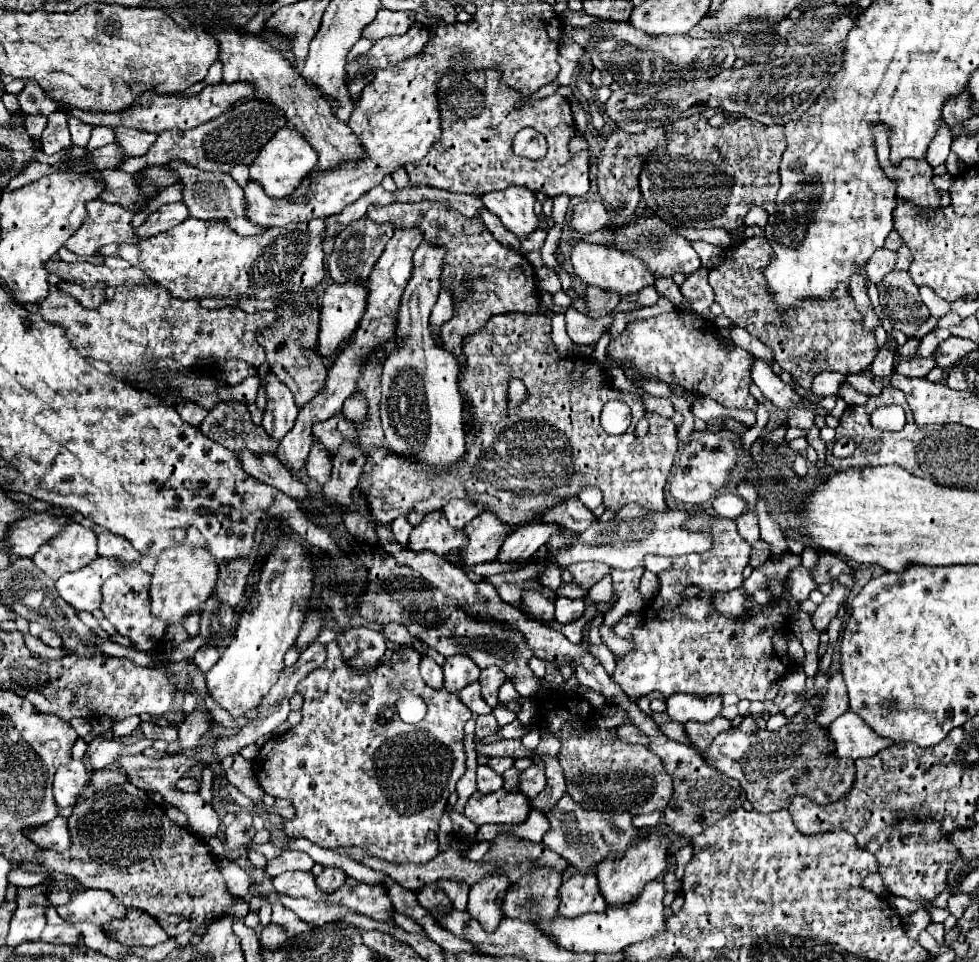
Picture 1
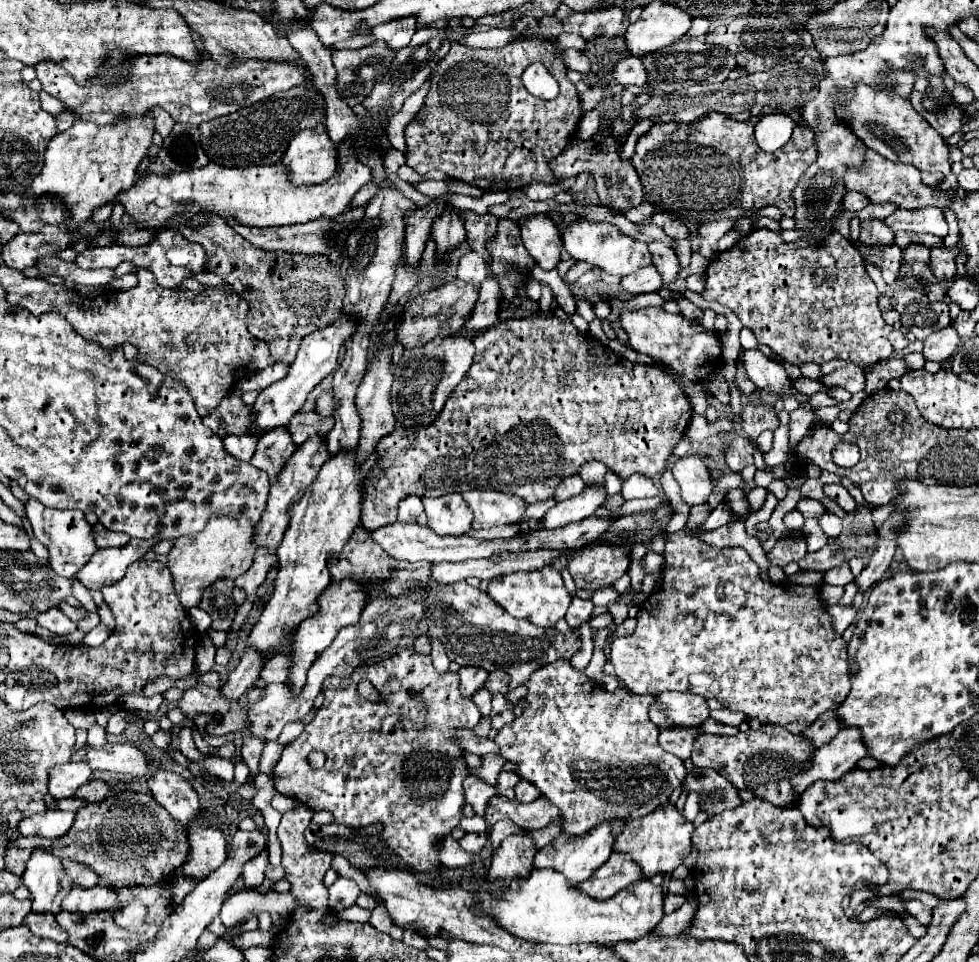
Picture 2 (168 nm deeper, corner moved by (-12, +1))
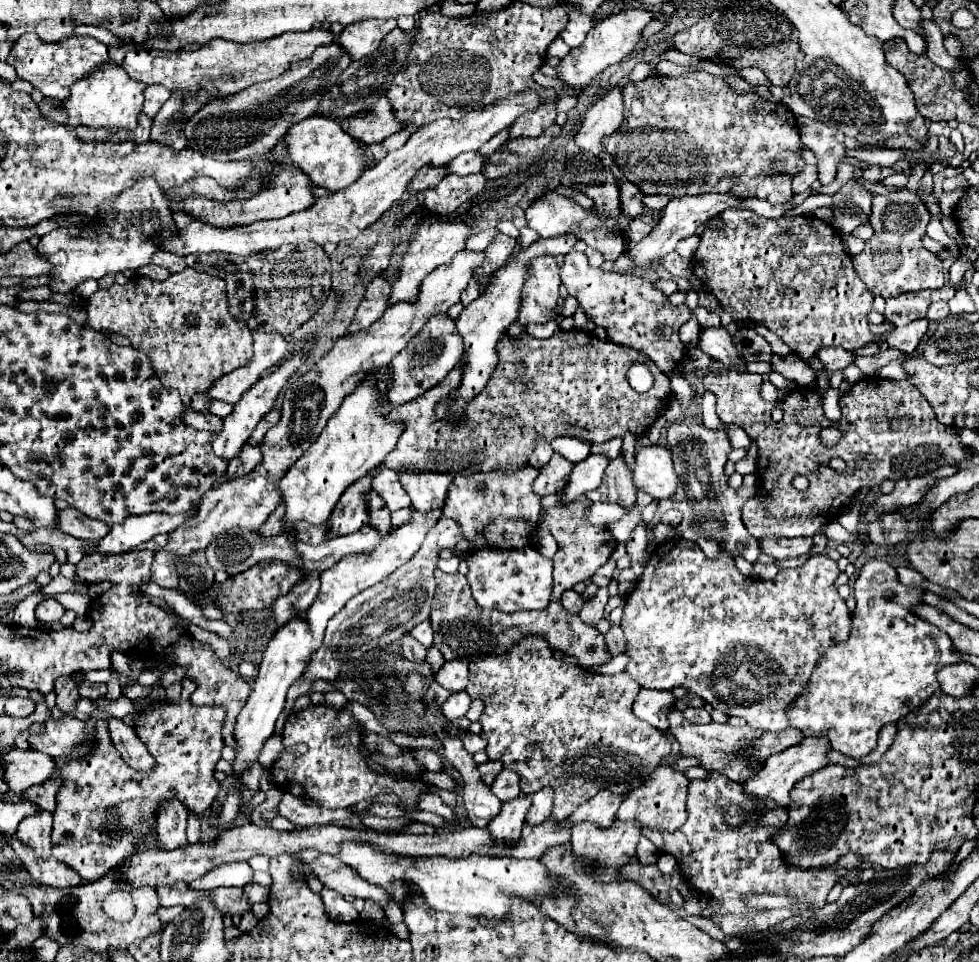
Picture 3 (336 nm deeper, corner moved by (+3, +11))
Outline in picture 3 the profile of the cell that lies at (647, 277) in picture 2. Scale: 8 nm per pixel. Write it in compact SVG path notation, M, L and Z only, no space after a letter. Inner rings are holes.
M710 191L710 193L704 193L704 195L680 195L680 197L672 199L668 203L668 207L662 211L662 217L660 217L658 225L652 229L652 233L646 239L642 239L640 243L636 243L628 249L628 255L636 261L638 267L650 269L652 259L666 257L668 253L672 253L676 249L678 241L694 235L698 225L702 225L704 221L708 221L714 215L720 215L726 209L742 209L744 201L746 201L746 197L742 197L742 195L718 193L718 191Z

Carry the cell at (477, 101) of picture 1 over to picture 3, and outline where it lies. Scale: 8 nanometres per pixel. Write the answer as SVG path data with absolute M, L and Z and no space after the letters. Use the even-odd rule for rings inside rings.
M512 1L502 11L476 11L468 17L446 17L440 11L424 15L406 65L394 75L386 93L396 119L418 127L442 117L458 121L466 113L502 99L508 93L534 89L544 97L544 105L520 115L510 127L510 137L542 135L556 119L556 95L552 89L536 85L532 75L546 61L548 45L564 31L566 23L568 15L560 5L542 9L522 1Z

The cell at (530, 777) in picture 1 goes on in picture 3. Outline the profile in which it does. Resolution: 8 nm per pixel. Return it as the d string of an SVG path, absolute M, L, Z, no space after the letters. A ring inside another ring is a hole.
M502 769L494 783L490 785L490 789L500 801L516 799L520 795L520 777L510 769Z

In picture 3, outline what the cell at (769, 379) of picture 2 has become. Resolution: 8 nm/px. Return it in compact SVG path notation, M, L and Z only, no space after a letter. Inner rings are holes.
M714 327L714 329L704 329L700 331L698 337L698 347L710 355L712 359L730 365L730 367L738 367L744 365L742 359L738 359L738 351L736 345L730 339L730 333L724 327Z

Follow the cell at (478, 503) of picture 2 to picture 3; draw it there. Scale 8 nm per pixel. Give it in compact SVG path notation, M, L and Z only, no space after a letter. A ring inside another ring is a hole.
M524 465L522 469L514 471L514 473L502 473L502 471L488 471L488 473L470 473L470 475L456 475L454 481L450 483L448 487L448 497L446 497L446 503L444 503L444 517L450 517L454 519L462 531L464 531L464 537L474 545L474 552L470 554L470 558L466 561L468 565L468 583L472 587L472 595L476 599L476 603L484 609L498 609L498 611L504 611L504 613L512 613L512 611L530 611L530 609L544 609L550 601L550 593L552 593L552 559L546 559L542 557L534 545L532 545L532 533L536 531L538 527L538 519L540 519L540 513L542 513L542 497L536 495L532 491L532 483L536 479L536 475L540 473L540 469L532 467L532 465Z

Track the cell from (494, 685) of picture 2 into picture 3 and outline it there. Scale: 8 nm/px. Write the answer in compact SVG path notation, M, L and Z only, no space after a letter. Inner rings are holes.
M528 635L528 639L522 639L520 643L516 643L516 647L508 649L506 653L502 655L494 655L494 657L488 657L488 659L478 659L478 661L472 661L468 665L470 669L470 681L468 681L468 687L466 687L466 693L472 697L472 699L480 699L484 701L484 713L480 715L480 723L482 723L482 737L488 741L488 747L486 747L486 753L490 759L498 759L504 763L506 769L512 769L520 775L520 787L524 794L531 794L544 786L550 786L554 789L554 809L552 809L552 815L556 819L566 819L568 815L572 815L572 811L576 811L576 807L580 807L580 803L586 803L588 799L592 799L592 795L596 795L600 789L608 789L616 795L628 795L632 789L636 789L644 777L648 777L662 761L664 755L668 755L672 751L672 743L668 739L666 733L662 733L660 729L652 727L650 723L644 723L640 719L636 719L632 715L632 703L640 691L640 685L628 675L628 673L616 673L616 675L598 675L598 673L592 673L592 671L584 671L582 667L578 665L572 665L572 663L566 663L562 659L556 659L552 649L548 647L548 643L544 643L544 639L540 639L538 635Z

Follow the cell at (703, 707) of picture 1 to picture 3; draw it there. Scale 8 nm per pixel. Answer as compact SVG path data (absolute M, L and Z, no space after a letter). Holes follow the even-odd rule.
M640 689L632 713L638 719L648 721L650 725L658 727L660 731L668 731L668 711L674 707L674 695L670 691L654 691L654 689Z

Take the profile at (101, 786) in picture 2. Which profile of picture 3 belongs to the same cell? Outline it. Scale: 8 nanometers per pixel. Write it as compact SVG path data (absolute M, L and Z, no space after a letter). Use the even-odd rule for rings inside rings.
M48 779L36 787L30 787L28 791L22 793L22 799L38 803L42 809L54 811L54 803L56 803L56 793L58 793L58 779Z

